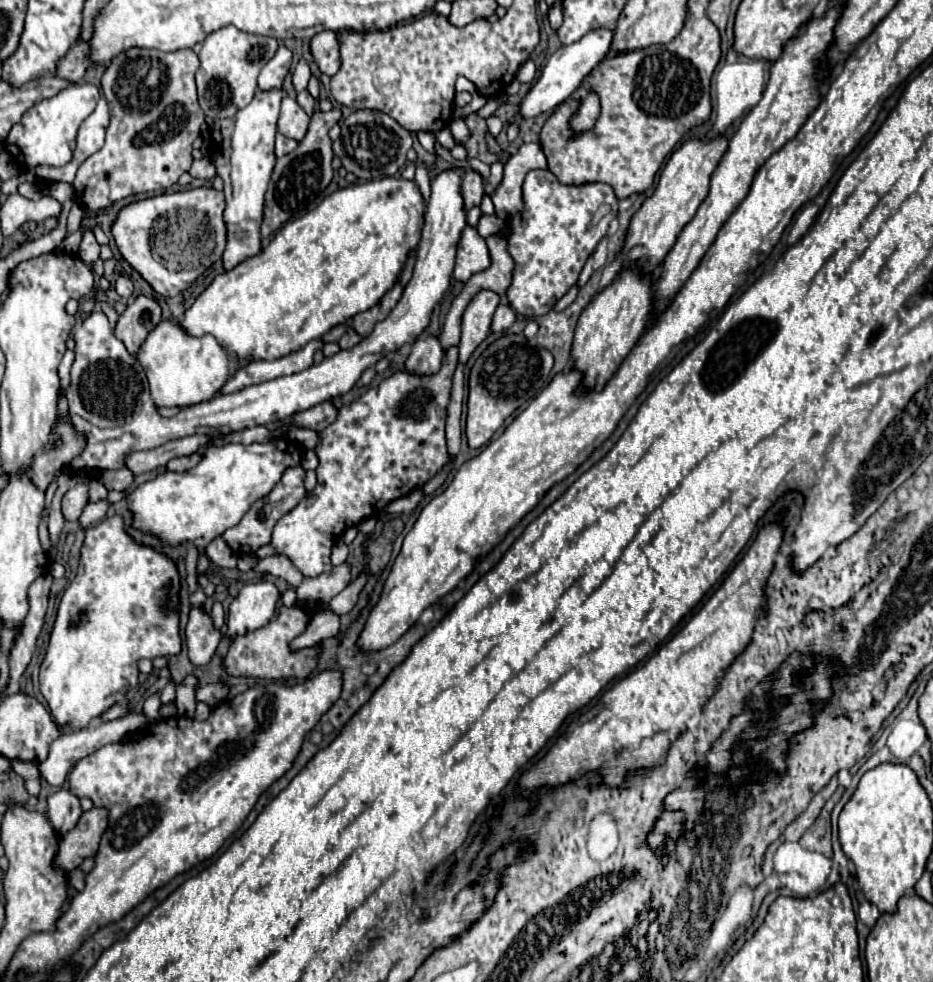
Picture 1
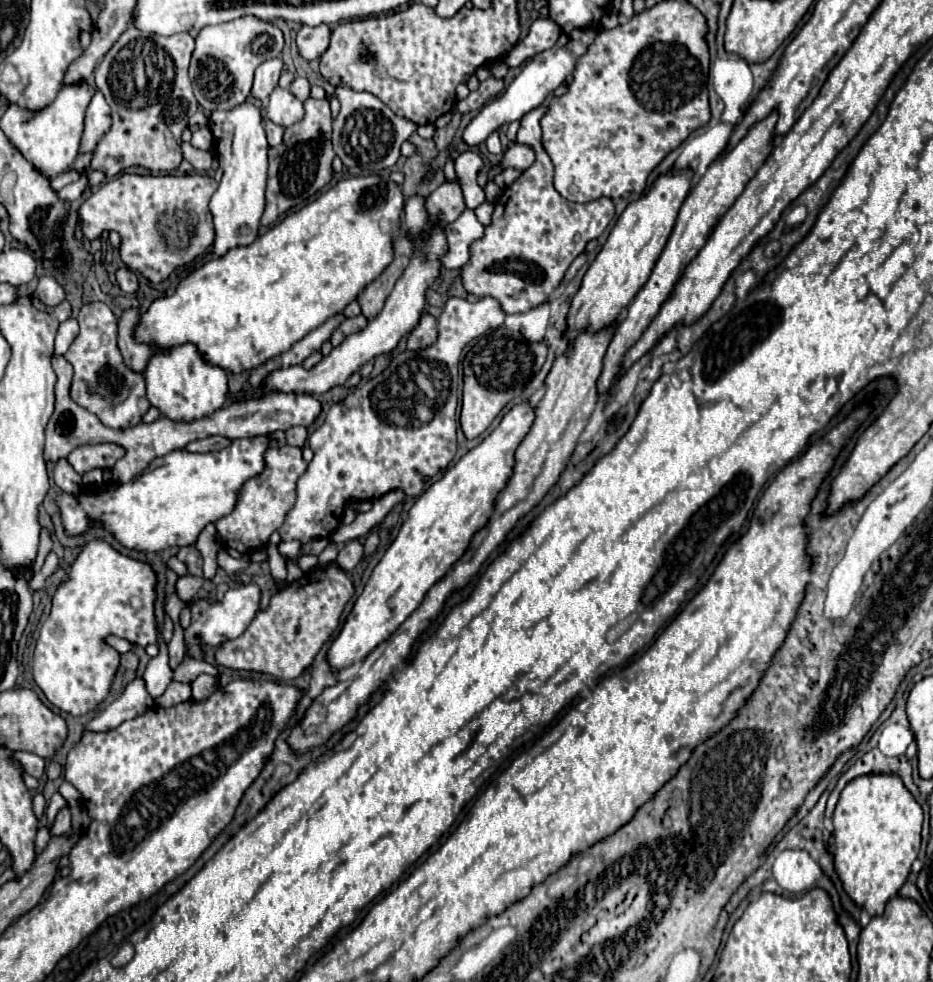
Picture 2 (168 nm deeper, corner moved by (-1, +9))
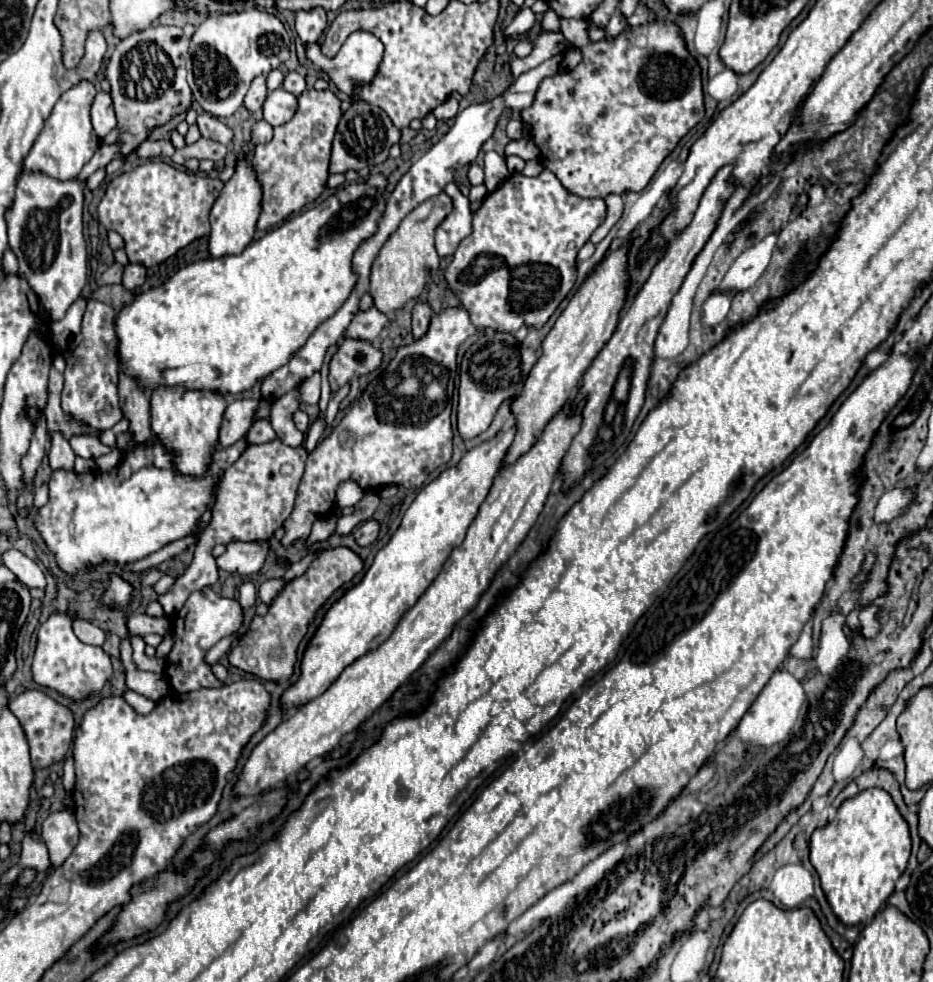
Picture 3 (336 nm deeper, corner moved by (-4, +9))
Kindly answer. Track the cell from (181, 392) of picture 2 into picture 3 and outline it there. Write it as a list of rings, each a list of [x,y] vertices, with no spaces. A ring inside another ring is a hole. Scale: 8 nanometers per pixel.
[[[156,386],[150,398],[152,406],[152,432],[158,440],[176,454],[176,468],[182,474],[200,476],[210,464],[212,450],[218,442],[220,422],[226,410],[226,398],[214,390],[188,390],[176,386]]]

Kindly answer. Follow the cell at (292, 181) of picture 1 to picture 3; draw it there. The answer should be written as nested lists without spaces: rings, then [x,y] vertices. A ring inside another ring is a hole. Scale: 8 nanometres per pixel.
[[[306,90],[298,98],[298,110],[294,118],[282,126],[274,128],[274,138],[268,144],[258,144],[252,156],[256,166],[258,180],[262,182],[262,214],[258,218],[258,228],[266,230],[280,224],[306,202],[314,202],[326,188],[328,166],[330,166],[330,148],[332,138],[342,116],[340,100],[330,92]]]

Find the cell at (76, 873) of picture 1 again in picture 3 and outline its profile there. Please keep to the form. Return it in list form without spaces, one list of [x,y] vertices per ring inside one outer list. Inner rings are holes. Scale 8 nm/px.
[[[70,810],[52,812],[42,824],[42,842],[50,850],[50,862],[60,868],[78,844],[78,822]]]

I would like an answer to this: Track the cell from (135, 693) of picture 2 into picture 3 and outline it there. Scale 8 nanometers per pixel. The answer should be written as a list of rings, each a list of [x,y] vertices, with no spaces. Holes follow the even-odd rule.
[[[122,640],[122,664],[126,668],[126,686],[136,694],[150,694],[150,700],[158,702],[168,694],[168,682],[162,674],[142,672],[132,660],[132,646],[128,640]]]

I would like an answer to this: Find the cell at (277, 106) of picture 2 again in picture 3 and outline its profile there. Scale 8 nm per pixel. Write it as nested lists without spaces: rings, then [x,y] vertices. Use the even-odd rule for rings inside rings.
[[[278,88],[266,96],[264,102],[264,120],[272,126],[282,126],[292,120],[298,108],[298,98],[284,88]]]

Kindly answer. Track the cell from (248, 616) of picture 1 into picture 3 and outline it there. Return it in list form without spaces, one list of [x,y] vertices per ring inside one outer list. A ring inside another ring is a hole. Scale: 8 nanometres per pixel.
[[[202,588],[190,594],[180,612],[172,616],[172,626],[176,630],[176,644],[168,654],[168,664],[164,676],[168,684],[178,692],[186,694],[200,688],[216,688],[222,686],[220,680],[210,672],[210,666],[204,664],[204,654],[222,638],[236,634],[244,624],[244,612],[236,598],[224,598],[216,594],[212,588]]]

